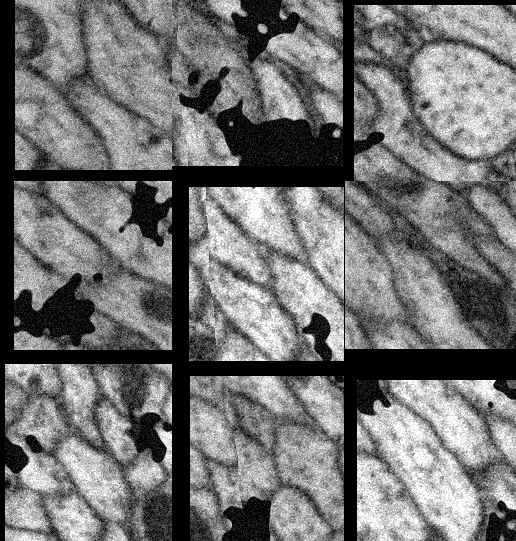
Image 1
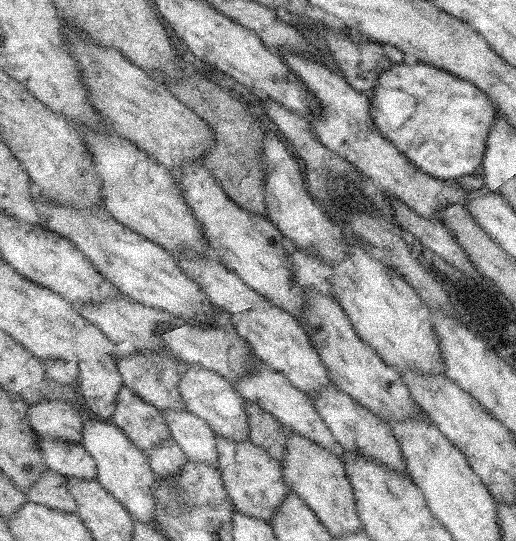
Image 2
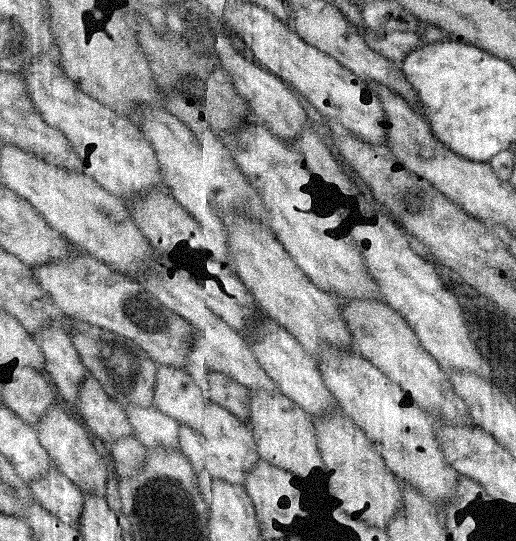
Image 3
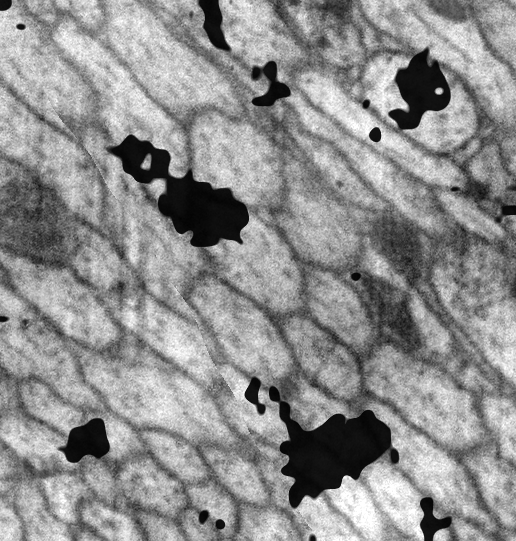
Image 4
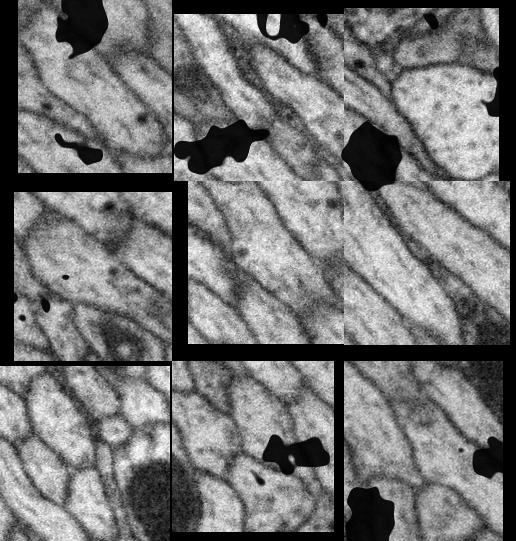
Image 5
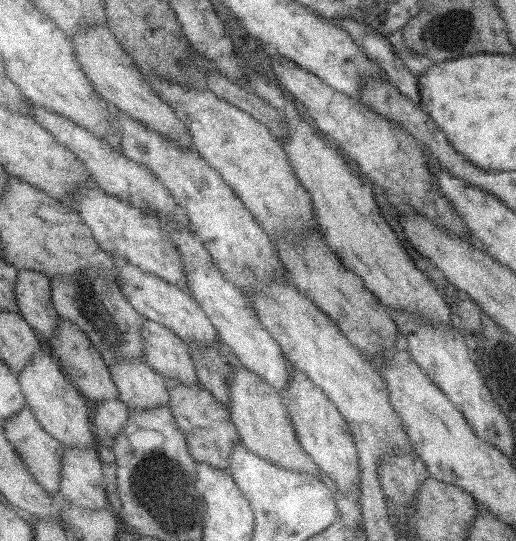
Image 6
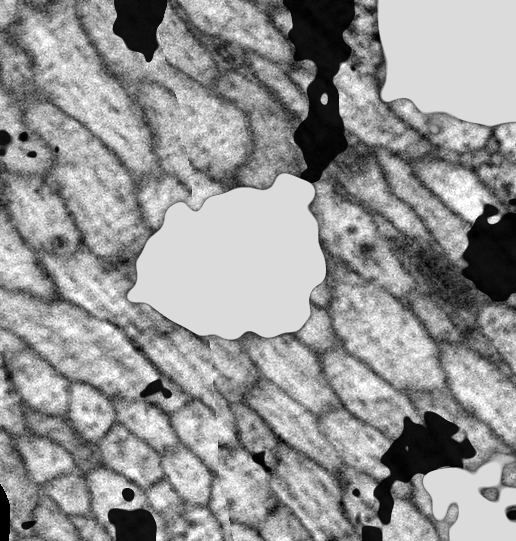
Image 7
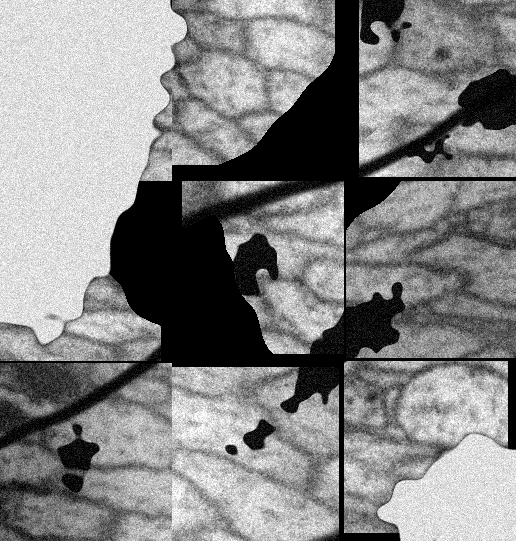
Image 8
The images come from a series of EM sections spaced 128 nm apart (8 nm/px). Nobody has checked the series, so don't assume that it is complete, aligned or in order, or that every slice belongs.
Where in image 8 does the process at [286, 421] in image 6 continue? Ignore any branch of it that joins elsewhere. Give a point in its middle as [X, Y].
[276, 42]

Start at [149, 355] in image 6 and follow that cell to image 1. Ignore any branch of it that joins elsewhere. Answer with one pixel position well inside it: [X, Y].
[205, 425]

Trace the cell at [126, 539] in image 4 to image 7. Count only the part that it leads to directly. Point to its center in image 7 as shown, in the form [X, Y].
[72, 493]

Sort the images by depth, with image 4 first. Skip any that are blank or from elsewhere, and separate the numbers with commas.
4, 8, 7, 2, 1, 3, 5, 6

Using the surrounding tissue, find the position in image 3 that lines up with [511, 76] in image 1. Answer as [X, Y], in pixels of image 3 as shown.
[503, 75]

